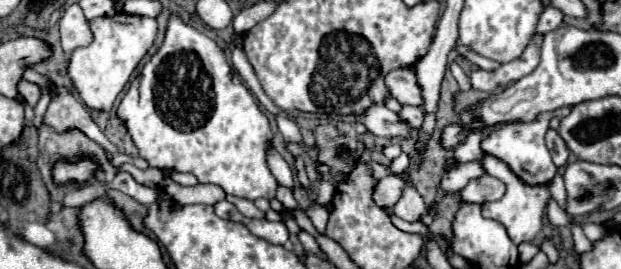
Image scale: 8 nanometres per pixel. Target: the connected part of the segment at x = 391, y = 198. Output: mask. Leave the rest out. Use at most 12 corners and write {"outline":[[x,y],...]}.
{"outline":[[410,169],[384,175],[372,189],[374,203],[390,213],[408,187]]}

